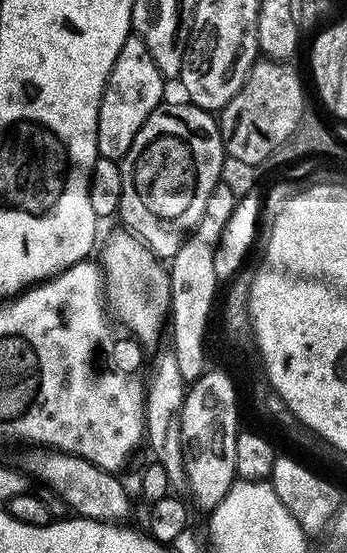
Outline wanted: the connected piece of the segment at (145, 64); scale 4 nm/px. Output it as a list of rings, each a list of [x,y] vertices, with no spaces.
[[[131,35],[124,39],[124,47],[120,47],[120,55],[116,55],[116,63],[112,63],[112,71],[106,80],[106,86],[98,108],[98,130],[96,143],[98,156],[121,163],[128,155],[128,147],[132,147],[132,139],[136,139],[136,131],[144,127],[148,115],[163,104],[162,84],[164,78],[156,67],[148,47],[144,47],[144,39]]]

